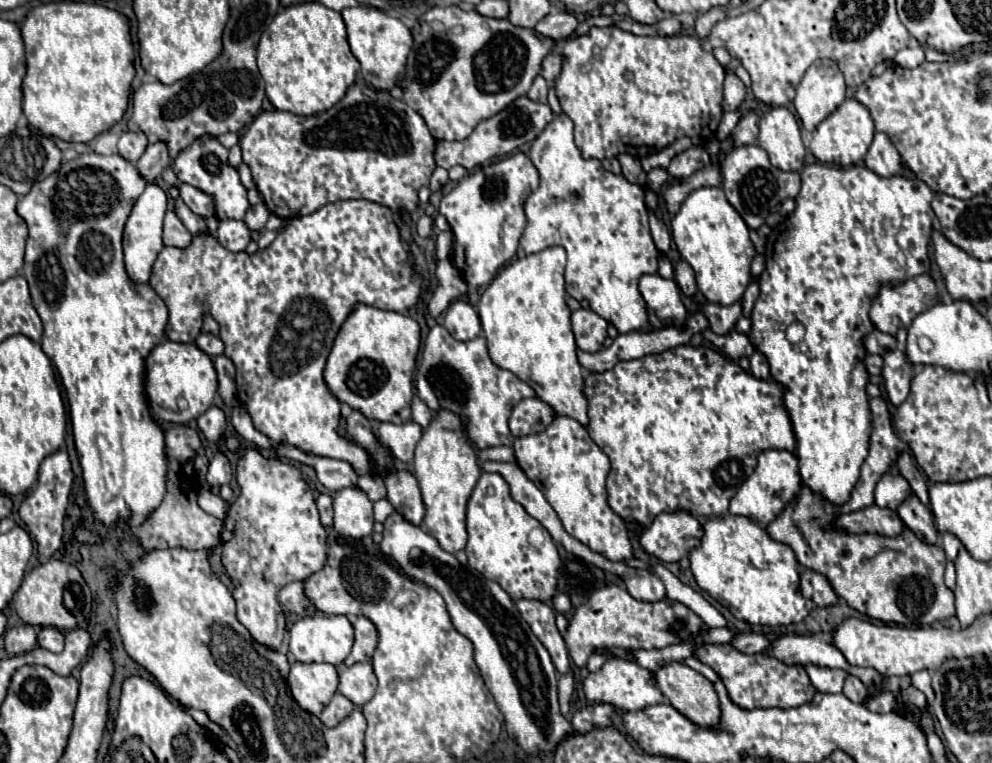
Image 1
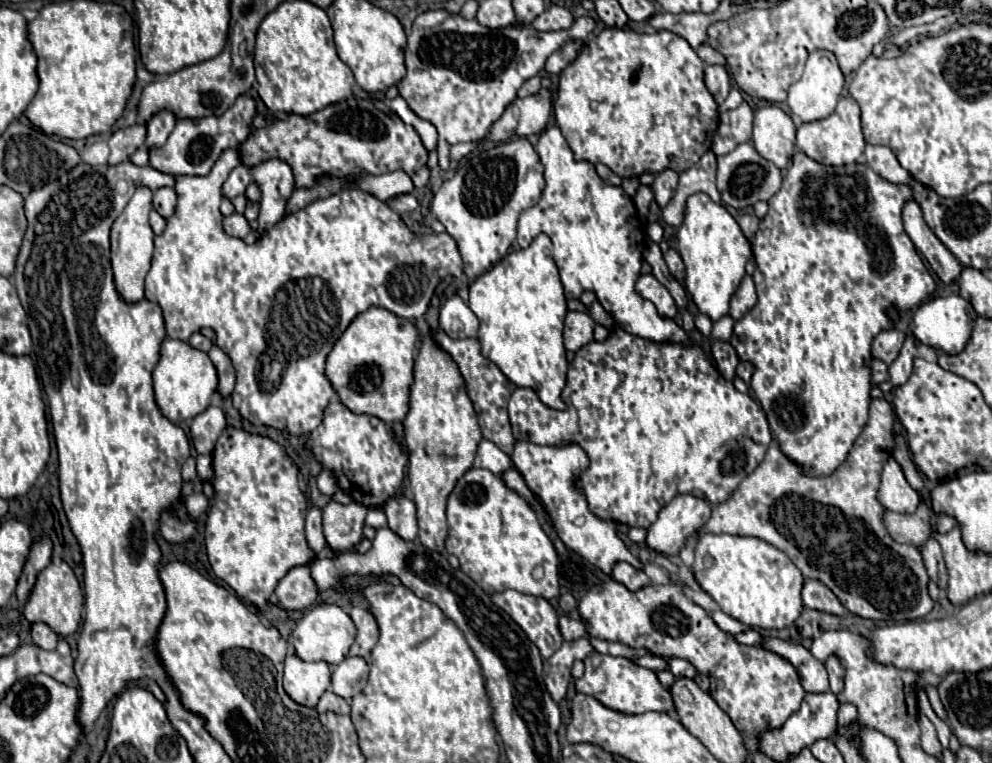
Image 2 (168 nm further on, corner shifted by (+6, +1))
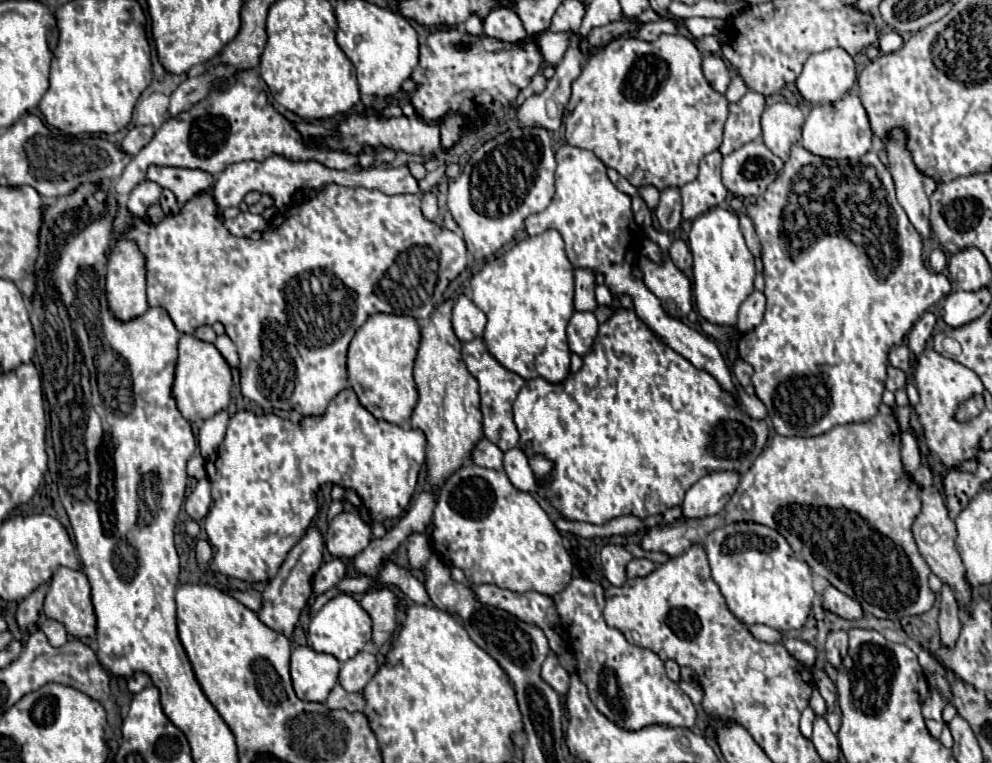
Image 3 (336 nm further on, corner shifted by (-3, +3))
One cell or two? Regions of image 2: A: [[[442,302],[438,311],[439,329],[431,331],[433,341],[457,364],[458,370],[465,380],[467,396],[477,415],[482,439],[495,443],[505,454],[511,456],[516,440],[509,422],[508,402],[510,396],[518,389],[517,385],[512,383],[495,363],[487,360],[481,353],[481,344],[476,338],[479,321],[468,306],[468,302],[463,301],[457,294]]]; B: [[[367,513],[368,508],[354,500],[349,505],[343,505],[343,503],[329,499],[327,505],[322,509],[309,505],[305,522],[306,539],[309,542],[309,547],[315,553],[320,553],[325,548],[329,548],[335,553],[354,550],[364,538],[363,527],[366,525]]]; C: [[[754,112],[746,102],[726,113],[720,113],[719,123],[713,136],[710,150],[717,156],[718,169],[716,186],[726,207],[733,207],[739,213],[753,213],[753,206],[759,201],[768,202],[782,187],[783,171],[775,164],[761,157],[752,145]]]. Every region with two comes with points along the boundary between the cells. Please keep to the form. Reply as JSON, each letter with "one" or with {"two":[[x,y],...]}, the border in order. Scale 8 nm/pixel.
{"A":{"two":[[439,328],[452,338],[475,338]]},"B":{"two":[[322,509],[321,526],[327,547]]},"C":{"two":[[751,142],[742,142],[729,152],[717,156]]}}

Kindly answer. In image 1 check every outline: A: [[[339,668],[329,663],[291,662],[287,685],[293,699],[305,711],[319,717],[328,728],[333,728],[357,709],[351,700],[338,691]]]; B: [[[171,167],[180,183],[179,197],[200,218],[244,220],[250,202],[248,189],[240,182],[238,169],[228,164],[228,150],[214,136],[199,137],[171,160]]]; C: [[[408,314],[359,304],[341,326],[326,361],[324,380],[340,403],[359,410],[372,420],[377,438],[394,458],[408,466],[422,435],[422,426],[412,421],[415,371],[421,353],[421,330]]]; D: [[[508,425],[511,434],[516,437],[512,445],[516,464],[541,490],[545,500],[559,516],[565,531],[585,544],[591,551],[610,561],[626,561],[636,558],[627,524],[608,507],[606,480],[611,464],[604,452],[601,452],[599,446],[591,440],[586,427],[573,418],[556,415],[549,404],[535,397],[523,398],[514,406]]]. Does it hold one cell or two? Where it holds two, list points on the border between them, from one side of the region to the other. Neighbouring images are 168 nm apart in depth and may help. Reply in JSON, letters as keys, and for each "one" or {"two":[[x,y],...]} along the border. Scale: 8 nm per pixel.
{"A":{"two":[[338,691],[328,704],[317,716]]},"B":{"two":[[180,182],[190,183],[209,193],[214,200],[215,217]]},"C":{"two":[[372,421],[389,421],[397,424],[411,421]]},"D":{"two":[[556,415],[545,429],[516,437]]}}

